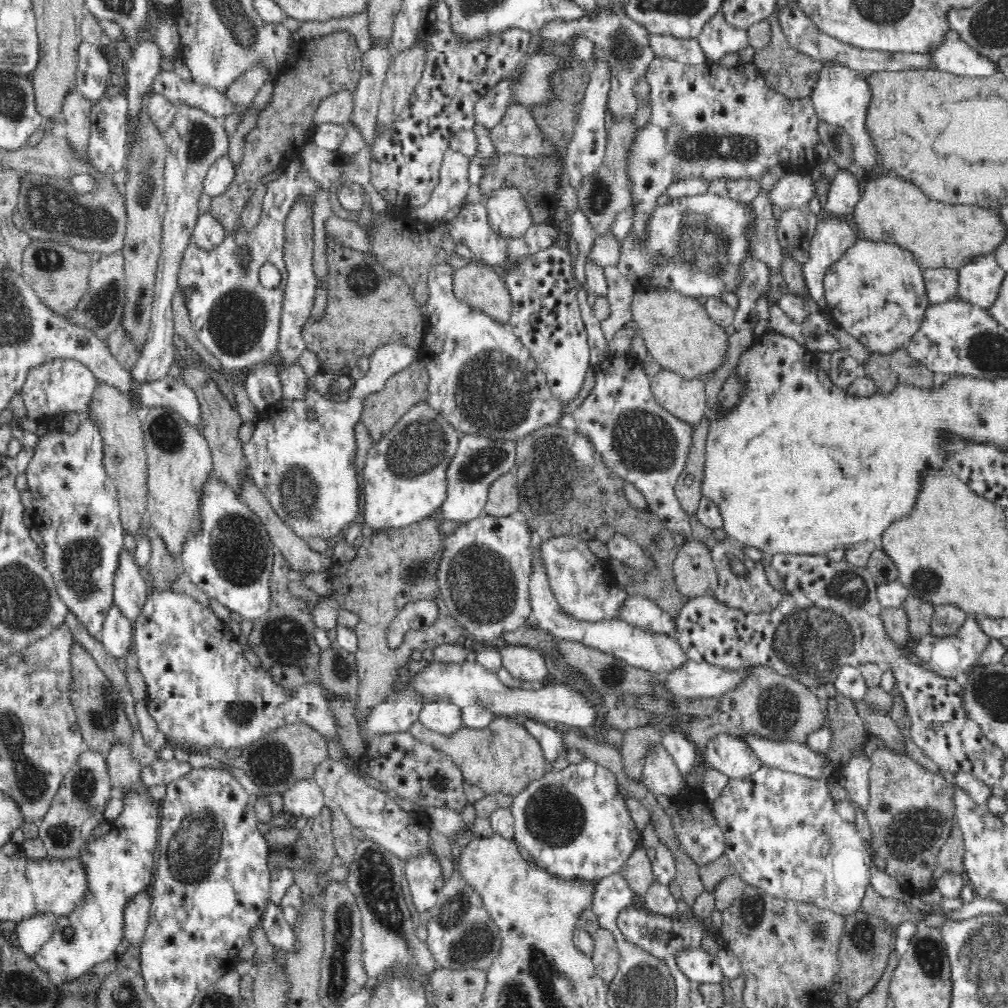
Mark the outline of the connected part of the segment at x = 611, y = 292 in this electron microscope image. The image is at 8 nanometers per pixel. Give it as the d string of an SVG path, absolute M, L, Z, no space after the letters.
M608 265L603 271L608 285L606 297L610 314L608 319L600 321L600 324L606 342L610 343L621 326L633 316L631 305L635 291L634 283L619 271L617 265Z

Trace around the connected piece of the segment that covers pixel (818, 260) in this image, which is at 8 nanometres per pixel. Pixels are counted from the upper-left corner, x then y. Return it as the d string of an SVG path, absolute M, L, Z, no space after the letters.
M820 215L817 218L816 233L812 238L812 258L802 266L806 287L820 310L828 310L824 291L824 278L854 244L859 242L856 229L846 216Z

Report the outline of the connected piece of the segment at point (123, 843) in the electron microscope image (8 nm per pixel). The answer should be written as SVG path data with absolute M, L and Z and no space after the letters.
M129 795L122 799L124 810L122 814L110 822L111 829L104 836L90 840L86 848L82 850L80 859L82 867L88 875L88 894L84 898L84 904L78 906L72 914L59 917L57 932L47 940L33 954L33 959L42 970L46 970L52 982L68 984L72 980L78 980L84 974L90 973L96 964L112 957L116 953L116 946L125 937L123 910L127 900L139 892L145 892L154 876L154 854L157 845L157 828L159 825L158 805L153 798Z

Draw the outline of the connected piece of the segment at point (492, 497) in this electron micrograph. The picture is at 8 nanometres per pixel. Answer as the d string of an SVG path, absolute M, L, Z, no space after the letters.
M513 474L500 476L489 488L484 514L496 518L510 517L519 510L517 484Z

